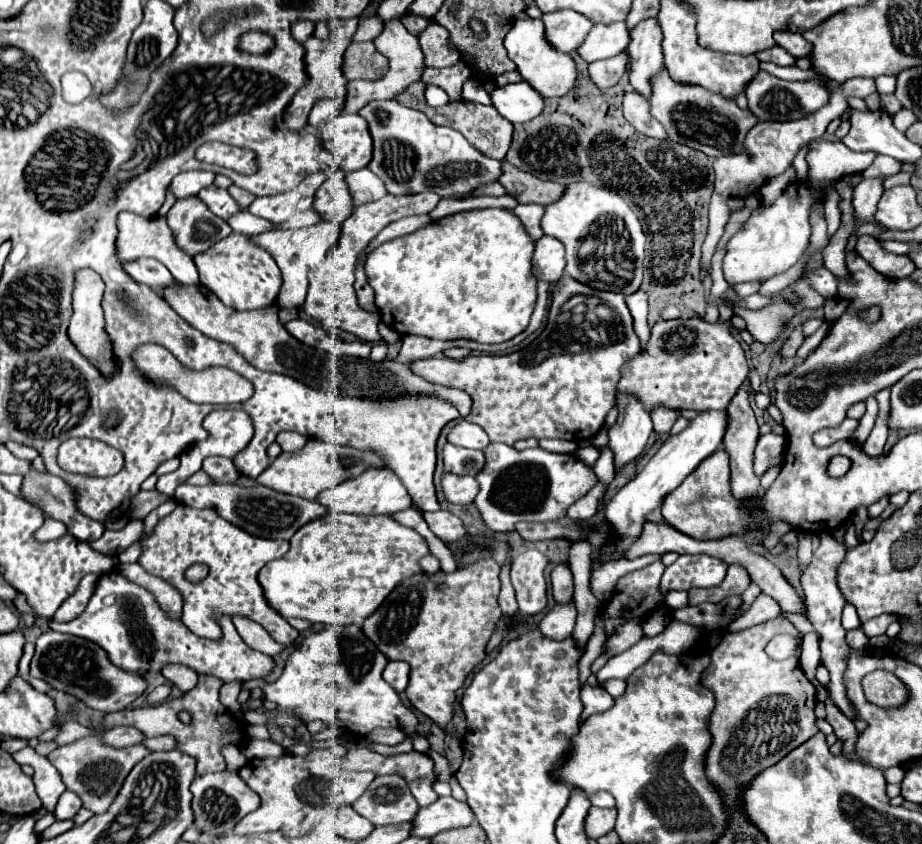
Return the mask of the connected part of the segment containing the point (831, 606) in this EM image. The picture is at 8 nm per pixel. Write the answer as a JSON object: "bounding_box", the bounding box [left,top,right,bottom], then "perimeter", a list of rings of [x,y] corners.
{"bounding_box":[801,535,853,719],"perimeter":[[[821,535],[821,545],[813,553],[813,561],[807,567],[807,571],[801,575],[801,589],[803,589],[803,601],[807,605],[807,619],[811,621],[811,625],[815,627],[815,631],[819,633],[819,639],[821,639],[823,665],[831,673],[831,681],[829,681],[831,699],[835,705],[839,705],[839,709],[845,715],[849,715],[849,719],[853,719],[853,709],[845,697],[845,687],[841,681],[843,671],[845,671],[845,653],[849,647],[845,643],[845,629],[841,625],[841,609],[843,609],[845,599],[837,585],[837,569],[845,561],[845,553],[847,553],[847,549],[843,543],[839,543],[837,539],[833,539],[829,535]]]}

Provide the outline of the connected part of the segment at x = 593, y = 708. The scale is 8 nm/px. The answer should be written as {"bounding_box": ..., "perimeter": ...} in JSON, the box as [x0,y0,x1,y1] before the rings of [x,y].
{"bounding_box":[581,683,615,719],"perimeter":[[[587,683],[581,689],[581,701],[585,705],[581,719],[591,717],[593,713],[603,713],[615,705],[615,699],[603,687],[589,687]]]}

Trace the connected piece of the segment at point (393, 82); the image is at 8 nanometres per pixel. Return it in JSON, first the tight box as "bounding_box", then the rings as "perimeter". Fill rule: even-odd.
{"bounding_box":[345,19,425,113],"perimeter":[[[397,19],[387,21],[383,33],[373,43],[389,59],[389,71],[379,81],[349,81],[347,83],[347,97],[345,97],[345,113],[359,113],[361,107],[365,107],[369,101],[375,101],[375,99],[393,99],[407,85],[421,79],[421,69],[425,67],[425,63],[423,63],[419,39],[413,37],[411,33],[407,33],[407,29],[403,27],[401,21],[397,21]]]}

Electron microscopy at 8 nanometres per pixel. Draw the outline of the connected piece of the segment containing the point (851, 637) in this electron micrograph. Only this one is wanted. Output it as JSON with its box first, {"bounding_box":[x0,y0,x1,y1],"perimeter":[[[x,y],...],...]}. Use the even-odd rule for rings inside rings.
{"bounding_box":[847,627,869,647],"perimeter":[[[857,627],[853,631],[847,631],[847,643],[849,647],[869,647],[869,637],[865,635],[863,627]]]}

